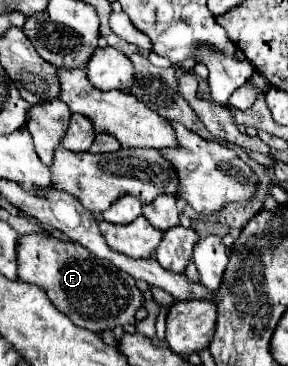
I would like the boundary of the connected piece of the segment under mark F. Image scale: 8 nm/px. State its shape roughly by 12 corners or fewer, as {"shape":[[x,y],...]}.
{"shape":[[21,236],[17,274],[91,332],[135,324],[133,276],[71,240]]}

